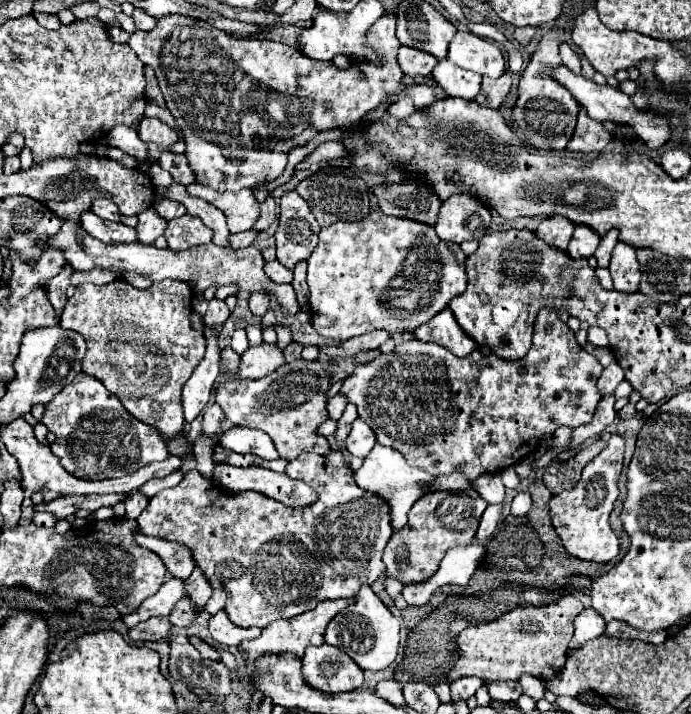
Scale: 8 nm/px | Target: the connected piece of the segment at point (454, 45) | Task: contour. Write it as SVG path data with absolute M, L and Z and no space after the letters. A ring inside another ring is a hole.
M456 32L450 42L448 60L464 70L472 70L488 78L500 78L506 72L502 50L494 42L488 42L470 32Z

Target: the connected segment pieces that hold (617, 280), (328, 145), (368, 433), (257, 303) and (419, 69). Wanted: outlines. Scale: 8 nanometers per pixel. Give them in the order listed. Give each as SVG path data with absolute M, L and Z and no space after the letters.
M618 242L616 248L614 248L608 270L610 270L612 280L614 280L614 290L626 292L626 294L638 292L642 270L640 270L640 264L636 260L634 248L630 248L628 244Z
M329 141L320 144L306 159L294 167L294 173L308 169L311 165L322 161L330 161L336 158L343 158L349 155L341 141Z
M354 420L352 430L346 438L346 450L352 456L358 458L366 458L366 452L370 452L370 448L374 448L376 440L374 440L374 432L370 430L370 426L362 420Z
M254 292L254 296L248 298L248 308L250 308L250 312L254 316L262 318L266 314L266 310L268 310L268 302L270 302L268 296L262 296L262 292Z
M400 46L398 50L398 66L406 76L430 76L438 60L428 52L420 52L408 46Z

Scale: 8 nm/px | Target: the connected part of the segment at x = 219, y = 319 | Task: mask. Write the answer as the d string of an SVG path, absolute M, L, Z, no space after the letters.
M212 300L208 304L208 310L204 314L204 322L206 324L224 324L230 316L230 310L226 306L226 302L220 302L220 300Z

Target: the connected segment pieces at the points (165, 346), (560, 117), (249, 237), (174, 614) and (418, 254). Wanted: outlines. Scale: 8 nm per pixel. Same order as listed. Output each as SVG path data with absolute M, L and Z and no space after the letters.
M114 280L106 286L80 284L76 294L68 298L68 304L62 312L60 328L74 330L86 340L86 356L82 360L82 372L102 380L102 384L118 396L122 406L140 422L156 428L164 440L172 440L182 432L182 386L192 376L194 368L200 364L206 352L206 338L202 332L196 332L190 324L192 314L192 290L180 280L162 280L154 282L148 290L136 290L124 280Z
M560 16L556 22L558 22L558 30L550 30L548 36L538 44L538 48L532 54L530 64L526 66L526 70L520 76L518 102L516 102L514 112L512 112L516 130L536 150L564 150L568 140L574 134L576 116L580 110L578 100L550 76L550 70L554 70L562 64L558 36L564 32L562 28L568 26L568 16Z
M246 230L246 232L240 232L240 234L230 234L228 244L230 244L232 250L240 250L240 248L250 246L256 240L256 236L258 236L256 230Z
M182 598L182 600L174 606L174 610L170 612L168 620L170 620L172 626L190 626L192 620L194 620L194 616L196 616L196 612L194 612L190 600Z
M372 210L358 224L326 226L308 258L312 326L338 344L372 330L414 332L466 290L464 262L460 246L438 240L428 224L386 216L380 210Z

